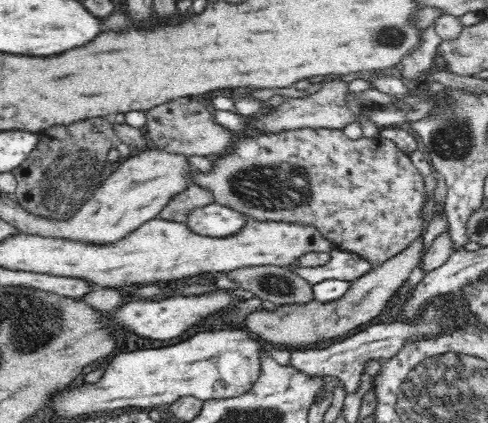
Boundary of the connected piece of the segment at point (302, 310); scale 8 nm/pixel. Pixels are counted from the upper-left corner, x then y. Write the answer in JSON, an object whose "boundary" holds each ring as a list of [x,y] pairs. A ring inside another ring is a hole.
{"boundary":[[[418,237],[407,249],[404,249],[394,258],[373,267],[364,276],[351,282],[347,293],[342,298],[332,302],[318,302],[316,300],[306,304],[279,305],[277,310],[249,313],[244,322],[248,332],[254,332],[272,343],[280,343],[306,349],[309,345],[316,345],[325,340],[333,342],[346,337],[350,330],[357,326],[363,328],[367,322],[374,320],[382,314],[386,304],[392,300],[392,296],[398,292],[398,288],[408,280],[408,276],[422,256],[423,237]]]}

